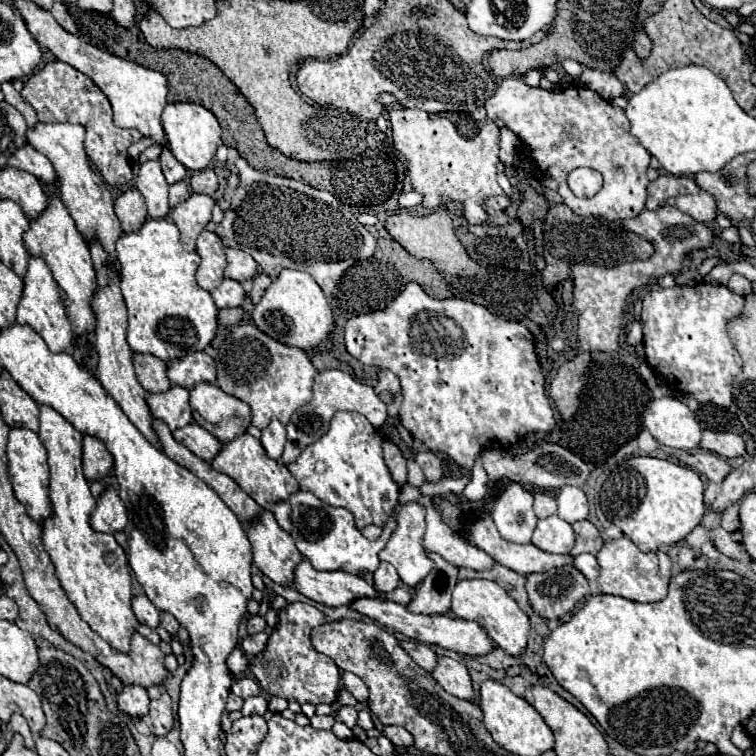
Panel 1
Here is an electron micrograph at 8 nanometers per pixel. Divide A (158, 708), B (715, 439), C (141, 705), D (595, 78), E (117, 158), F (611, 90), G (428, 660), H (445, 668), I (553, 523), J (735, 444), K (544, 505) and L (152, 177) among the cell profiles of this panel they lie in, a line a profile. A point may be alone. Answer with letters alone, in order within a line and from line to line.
A
B J
C
D F
E
G
H
I
K
L

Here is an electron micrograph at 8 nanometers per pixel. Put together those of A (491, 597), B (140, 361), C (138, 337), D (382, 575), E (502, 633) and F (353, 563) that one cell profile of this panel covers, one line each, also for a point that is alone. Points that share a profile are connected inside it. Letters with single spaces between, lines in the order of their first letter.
A E
B
C
D
F

